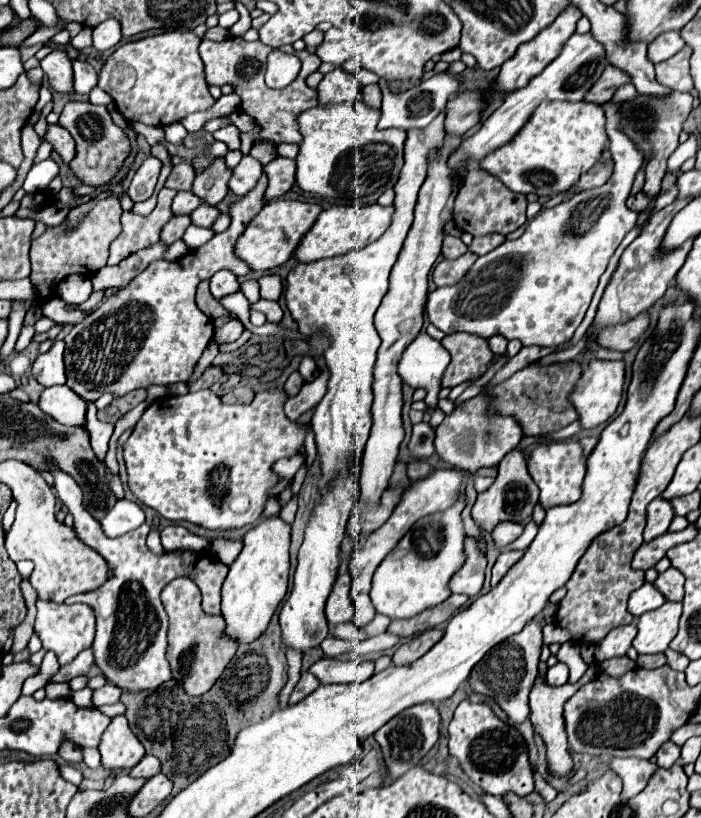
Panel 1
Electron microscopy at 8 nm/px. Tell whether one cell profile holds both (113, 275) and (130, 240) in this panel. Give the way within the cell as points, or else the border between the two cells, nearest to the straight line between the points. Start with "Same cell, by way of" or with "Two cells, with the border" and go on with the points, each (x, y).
Two cells, with the border (107, 265), (115, 266), (128, 256), (145, 250), (159, 241)

